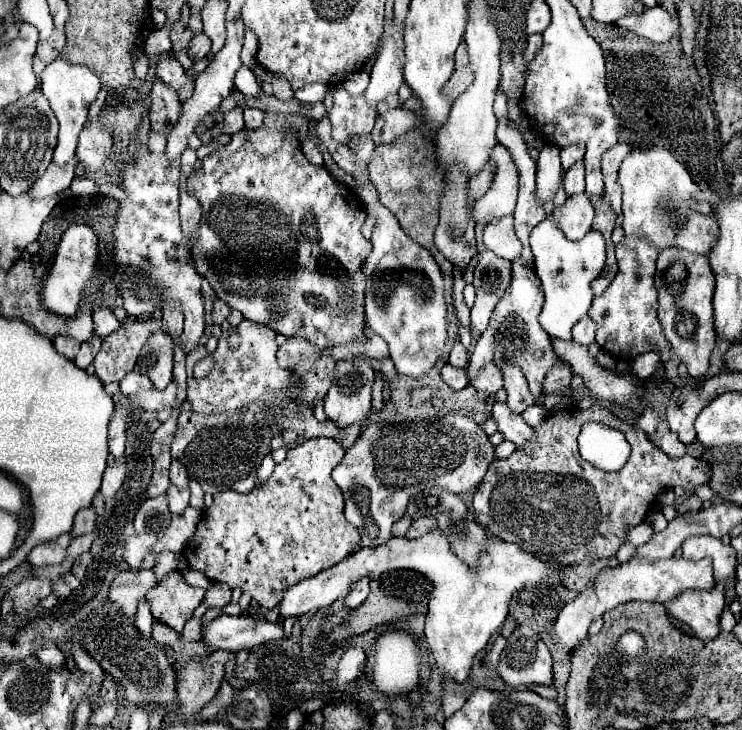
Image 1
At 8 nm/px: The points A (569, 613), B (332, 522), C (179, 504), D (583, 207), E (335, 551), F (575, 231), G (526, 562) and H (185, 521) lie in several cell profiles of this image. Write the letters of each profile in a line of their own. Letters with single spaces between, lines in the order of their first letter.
A
B E
C
D F
G
H

